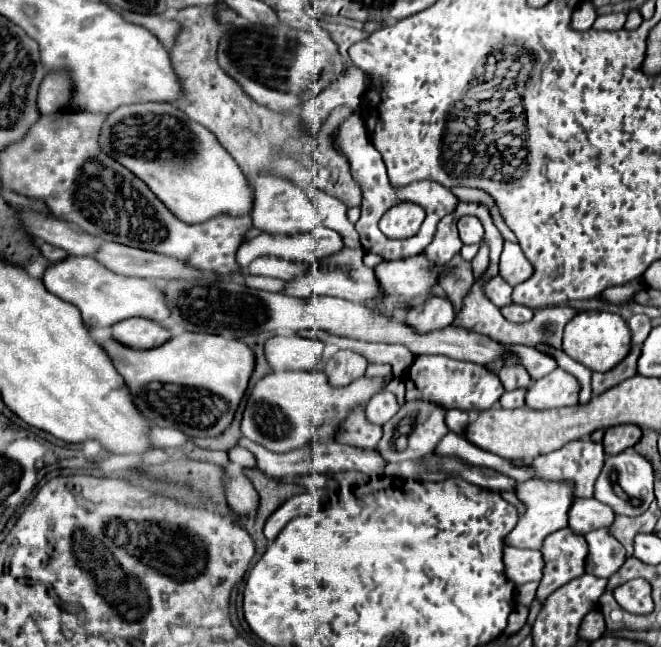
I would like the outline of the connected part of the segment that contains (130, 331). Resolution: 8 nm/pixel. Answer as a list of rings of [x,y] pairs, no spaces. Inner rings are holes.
[[[126,319],[112,325],[112,339],[130,349],[154,349],[170,339],[170,331],[146,319]]]

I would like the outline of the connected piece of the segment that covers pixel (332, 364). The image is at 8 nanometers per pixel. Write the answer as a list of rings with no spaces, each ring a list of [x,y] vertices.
[[[336,351],[332,355],[332,359],[324,361],[322,369],[328,375],[328,379],[332,381],[332,385],[340,387],[340,385],[348,385],[356,377],[364,375],[366,365],[368,365],[366,359],[354,351]]]

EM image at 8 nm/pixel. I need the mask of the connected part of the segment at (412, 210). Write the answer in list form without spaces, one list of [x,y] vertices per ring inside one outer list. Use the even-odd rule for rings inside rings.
[[[403,202],[392,205],[378,221],[380,231],[390,239],[412,237],[420,229],[425,218],[425,211],[419,205]]]

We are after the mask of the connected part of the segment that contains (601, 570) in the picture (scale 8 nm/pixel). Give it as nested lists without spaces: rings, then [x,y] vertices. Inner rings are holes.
[[[608,529],[590,531],[586,535],[588,543],[588,559],[586,559],[586,571],[594,577],[608,579],[626,559],[624,547],[608,533]]]

